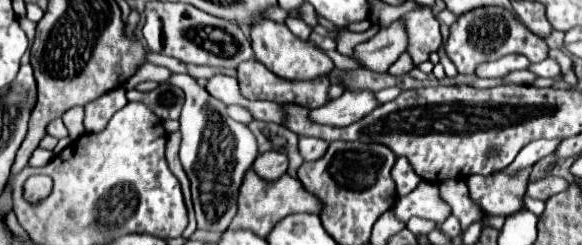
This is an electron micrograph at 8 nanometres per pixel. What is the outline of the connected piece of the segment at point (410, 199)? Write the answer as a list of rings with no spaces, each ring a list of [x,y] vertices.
[[[422,182],[414,192],[408,196],[398,198],[394,204],[394,216],[400,222],[408,222],[412,216],[424,218],[424,220],[434,220],[436,224],[442,224],[450,216],[450,206],[440,198],[438,186]]]

